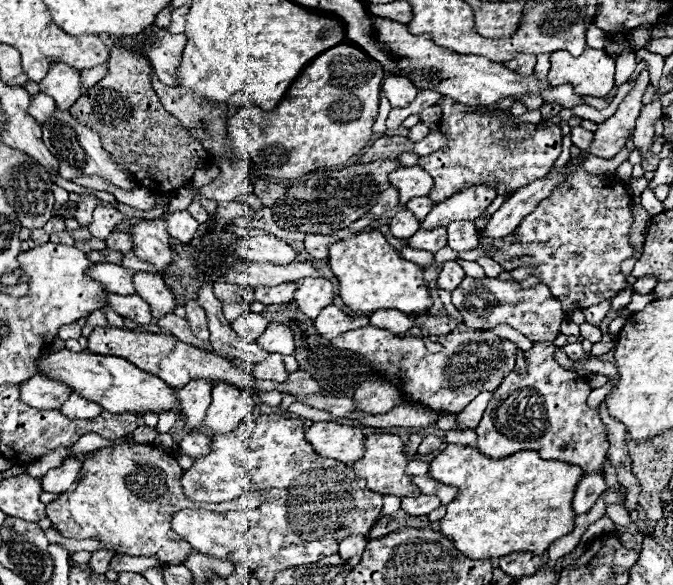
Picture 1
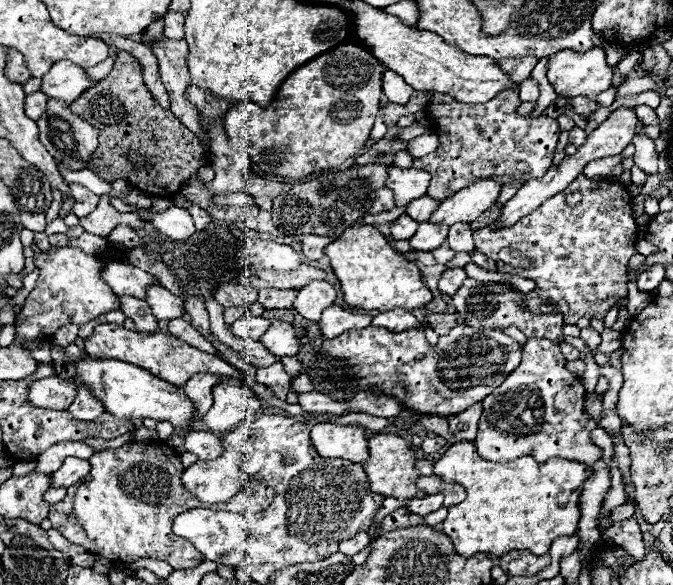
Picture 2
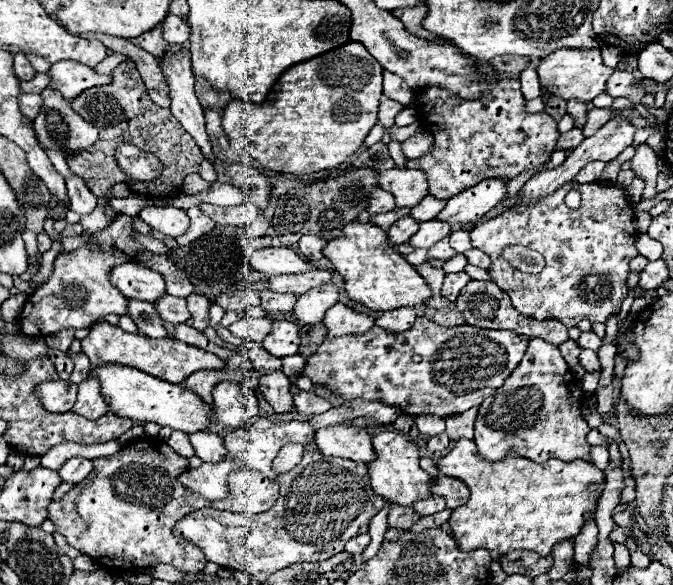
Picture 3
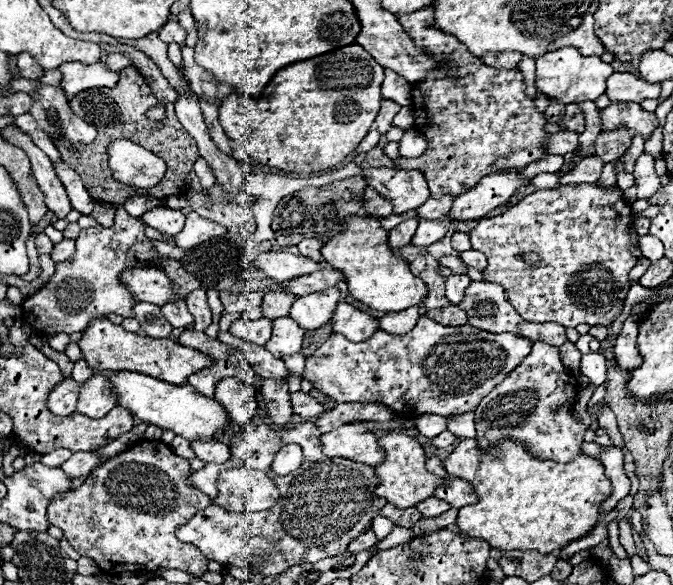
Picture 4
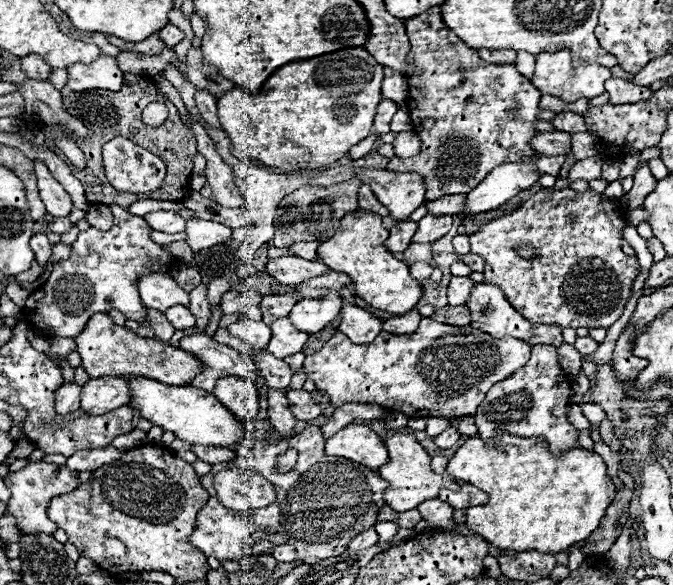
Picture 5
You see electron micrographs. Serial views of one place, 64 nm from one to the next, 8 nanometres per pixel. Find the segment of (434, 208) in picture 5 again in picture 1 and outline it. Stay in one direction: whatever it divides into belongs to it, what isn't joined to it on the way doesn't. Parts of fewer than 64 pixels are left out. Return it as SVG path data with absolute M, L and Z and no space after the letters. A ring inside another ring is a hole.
M424 196L424 198L412 198L412 202L406 204L406 210L410 210L416 216L416 220L422 222L428 216L428 212L432 210L432 206L434 206L432 200L428 196Z

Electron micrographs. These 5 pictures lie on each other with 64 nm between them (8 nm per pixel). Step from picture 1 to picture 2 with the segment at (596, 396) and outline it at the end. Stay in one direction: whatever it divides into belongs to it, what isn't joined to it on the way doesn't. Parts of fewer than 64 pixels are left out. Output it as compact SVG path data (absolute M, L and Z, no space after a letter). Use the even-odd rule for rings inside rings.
M596 392L587 394L584 408L591 418L600 421L602 418L602 395L596 394Z

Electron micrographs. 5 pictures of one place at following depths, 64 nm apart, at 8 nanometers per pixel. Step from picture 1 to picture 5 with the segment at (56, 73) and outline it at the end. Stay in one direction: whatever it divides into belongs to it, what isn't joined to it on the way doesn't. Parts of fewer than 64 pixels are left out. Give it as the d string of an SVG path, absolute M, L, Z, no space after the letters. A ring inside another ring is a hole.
M100 54L100 58L92 64L76 64L68 66L70 80L66 88L70 92L90 90L90 88L102 88L102 90L120 90L124 84L124 72L118 68L116 58Z

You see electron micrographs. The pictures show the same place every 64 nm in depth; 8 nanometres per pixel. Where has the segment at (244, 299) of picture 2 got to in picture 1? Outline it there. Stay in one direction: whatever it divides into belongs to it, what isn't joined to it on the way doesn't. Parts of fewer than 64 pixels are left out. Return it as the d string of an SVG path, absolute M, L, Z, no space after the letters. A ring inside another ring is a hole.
M216 282L214 284L214 296L222 304L252 304L256 300L252 288L232 286L232 284L226 284L226 282Z

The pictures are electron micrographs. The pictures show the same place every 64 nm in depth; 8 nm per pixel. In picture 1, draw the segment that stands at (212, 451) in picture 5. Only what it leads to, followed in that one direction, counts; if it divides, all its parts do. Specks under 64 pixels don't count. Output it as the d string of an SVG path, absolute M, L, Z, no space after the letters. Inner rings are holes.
M188 432L182 440L180 440L180 452L200 458L210 454L210 446L212 446L212 438L204 432Z

